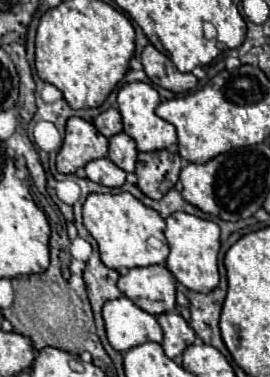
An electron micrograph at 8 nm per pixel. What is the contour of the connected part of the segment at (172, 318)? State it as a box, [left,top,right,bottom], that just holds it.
[158,312,196,360]

